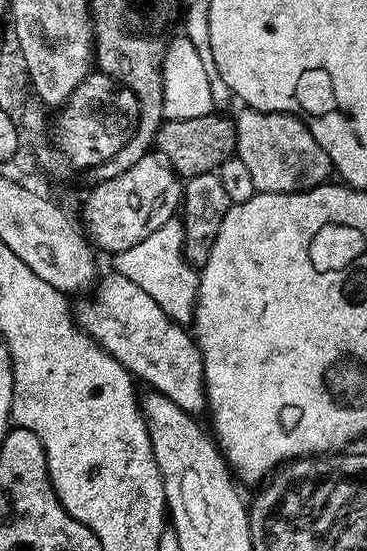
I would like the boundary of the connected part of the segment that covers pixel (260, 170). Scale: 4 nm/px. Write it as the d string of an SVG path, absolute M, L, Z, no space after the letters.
M250 108L240 109L240 114L234 115L235 131L237 132L237 144L235 145L236 155L247 167L250 174L253 175L253 184L256 191L260 194L297 194L301 190L311 191L314 186L324 185L328 181L327 177L332 177L333 167L329 156L325 152L325 148L321 148L321 144L317 144L317 140L313 140L313 132L309 132L306 122L297 114L286 114L285 112L261 112L260 110L252 110Z

